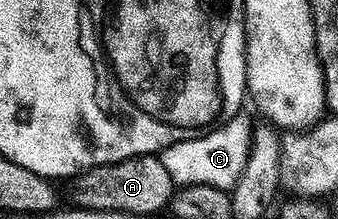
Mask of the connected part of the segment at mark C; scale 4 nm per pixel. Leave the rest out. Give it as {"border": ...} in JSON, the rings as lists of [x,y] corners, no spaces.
{"border":[[[238,114],[208,132],[206,136],[175,142],[159,153],[163,170],[171,174],[174,185],[177,186],[202,184],[231,190],[237,185],[247,166],[249,148],[253,145],[254,127],[254,121],[249,121],[245,114]]]}

